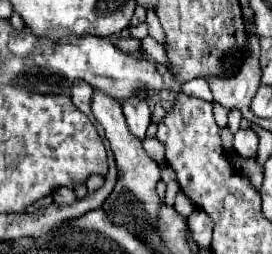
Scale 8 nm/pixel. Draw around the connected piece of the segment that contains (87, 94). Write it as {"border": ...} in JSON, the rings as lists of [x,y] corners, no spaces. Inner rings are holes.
{"border":[[[84,81],[74,83],[74,87],[72,87],[72,101],[74,101],[74,105],[76,105],[84,115],[88,115],[90,121],[96,125],[96,119],[94,119],[94,115],[92,115],[92,107],[90,107],[90,103],[92,103],[90,99],[92,99],[92,87],[90,87],[88,83],[84,83]]]}

